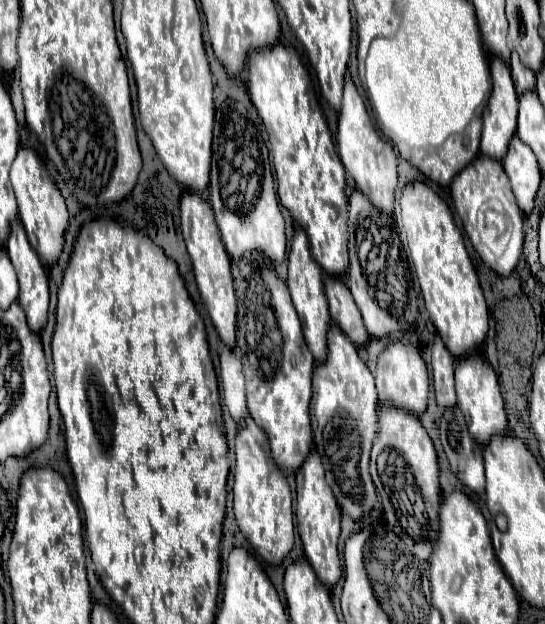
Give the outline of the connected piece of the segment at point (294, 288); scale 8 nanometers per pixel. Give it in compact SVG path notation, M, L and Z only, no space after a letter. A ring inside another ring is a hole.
M296 227L294 237L292 237L292 245L290 245L290 253L288 253L288 279L286 279L286 283L288 283L290 295L292 295L292 303L296 307L300 323L302 323L302 333L304 333L306 345L308 345L310 353L314 355L314 361L324 363L324 359L328 355L326 333L328 333L328 327L330 327L328 301L326 301L326 295L324 295L324 285L322 285L322 269L312 259L306 233L300 227Z

